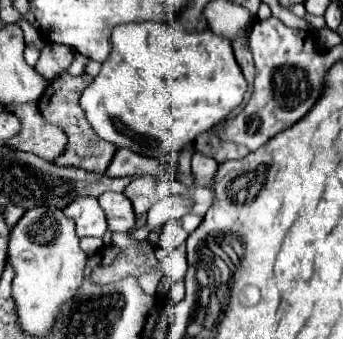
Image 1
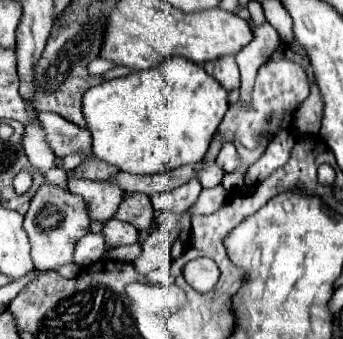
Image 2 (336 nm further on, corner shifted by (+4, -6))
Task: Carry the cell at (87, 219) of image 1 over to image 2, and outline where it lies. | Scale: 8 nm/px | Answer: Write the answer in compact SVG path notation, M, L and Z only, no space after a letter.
M66 170L66 176L68 176L70 192L84 198L92 220L106 222L116 214L116 210L124 198L124 192L118 184L84 180L84 178L78 178L74 174L74 170Z

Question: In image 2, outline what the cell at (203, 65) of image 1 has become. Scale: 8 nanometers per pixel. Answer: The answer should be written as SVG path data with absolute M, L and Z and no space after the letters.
M178 56L168 58L150 70L132 72L126 78L106 80L84 94L84 118L92 132L94 156L114 164L122 172L142 176L196 164L204 158L210 140L228 110L226 98L228 94L224 88L220 88L220 84L216 84L216 80L212 80L212 76L208 76L202 66L196 66L194 62Z

